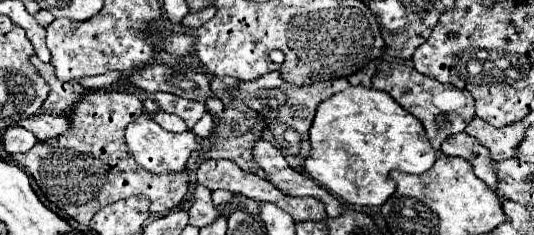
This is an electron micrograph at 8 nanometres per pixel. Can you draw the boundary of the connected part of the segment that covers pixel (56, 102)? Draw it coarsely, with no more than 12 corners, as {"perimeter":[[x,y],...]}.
{"perimeter":[[35,54],[31,62],[49,84],[43,112],[67,114],[87,90],[81,82],[61,82],[51,64]]}

